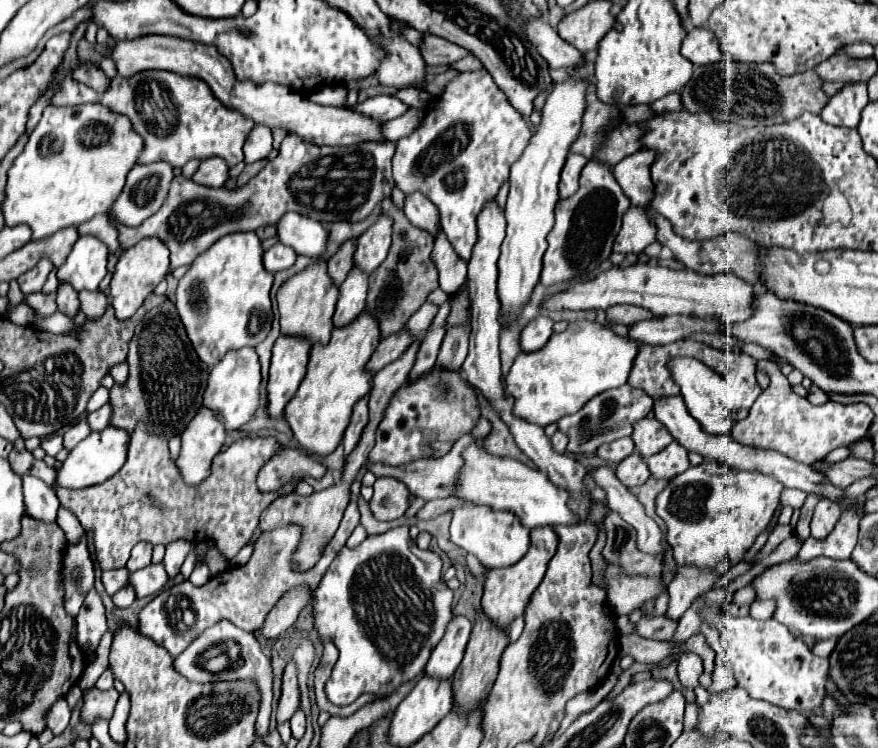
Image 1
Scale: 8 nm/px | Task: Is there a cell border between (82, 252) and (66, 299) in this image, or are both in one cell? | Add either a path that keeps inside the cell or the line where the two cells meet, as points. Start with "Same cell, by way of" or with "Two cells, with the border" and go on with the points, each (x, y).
Two cells, with the border (58, 286), (69, 284), (70, 288), (75, 289), (75, 291), (77, 291), (78, 294)

